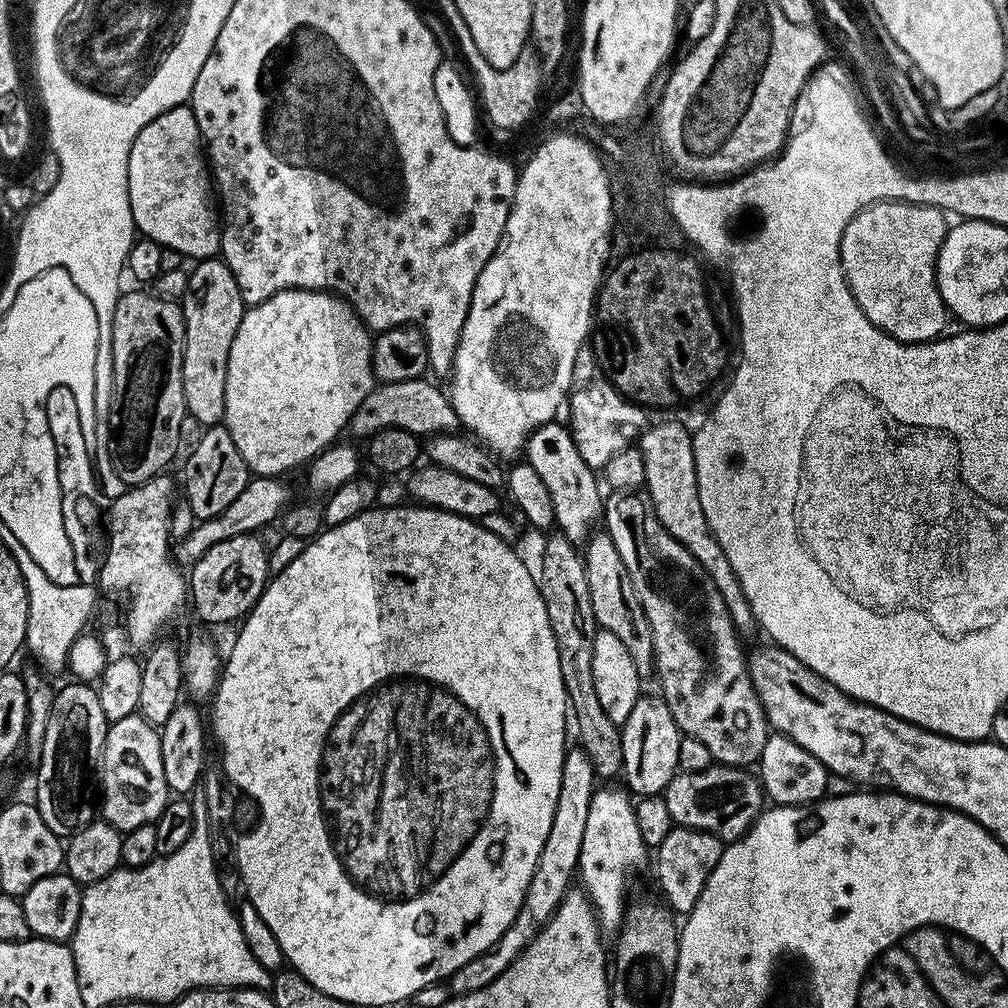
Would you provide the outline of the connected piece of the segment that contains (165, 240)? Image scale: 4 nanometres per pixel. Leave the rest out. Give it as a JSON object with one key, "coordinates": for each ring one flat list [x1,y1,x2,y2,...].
{"coordinates":[[191,107,171,108,166,110,166,114,158,114,154,122,142,126,138,138,134,138,134,146,130,146,128,197,132,221,141,237,153,240,161,248,178,250,186,258,192,259,193,256,196,262,215,257,219,253,222,216,214,199,214,181]]}

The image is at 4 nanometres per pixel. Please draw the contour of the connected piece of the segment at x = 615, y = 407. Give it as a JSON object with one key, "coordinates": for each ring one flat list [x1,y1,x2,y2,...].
{"coordinates":[[589,382,571,393,566,404,566,424,574,438,574,446,578,446,578,454,582,454,582,462,593,470,603,470,610,458,637,443,640,433,646,428,645,409,625,398,611,384,596,383]]}

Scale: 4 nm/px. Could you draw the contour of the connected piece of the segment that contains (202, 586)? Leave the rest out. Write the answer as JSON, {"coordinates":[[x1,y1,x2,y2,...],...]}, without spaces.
{"coordinates":[[238,534,238,538,226,538,226,542,210,546,190,568,191,607,196,607,197,614,208,624,228,624,247,616,270,579,268,555,269,549,256,534]]}

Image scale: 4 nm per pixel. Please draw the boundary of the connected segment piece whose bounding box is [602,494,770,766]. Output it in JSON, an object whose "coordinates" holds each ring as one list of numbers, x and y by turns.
{"coordinates":[[612,494,609,497,602,504,602,524,614,546,618,546,626,570,630,570,634,590,638,590,642,610,650,622,656,663,654,676,660,679,659,695,670,706,670,714,674,714,674,722,681,733,703,742,717,765,755,765,762,754,762,746,768,741,770,725,752,685,746,652,740,649,742,640,732,625,722,594,718,594,714,582,710,582,710,574,698,566,694,554,658,522,651,500,640,494]]}

